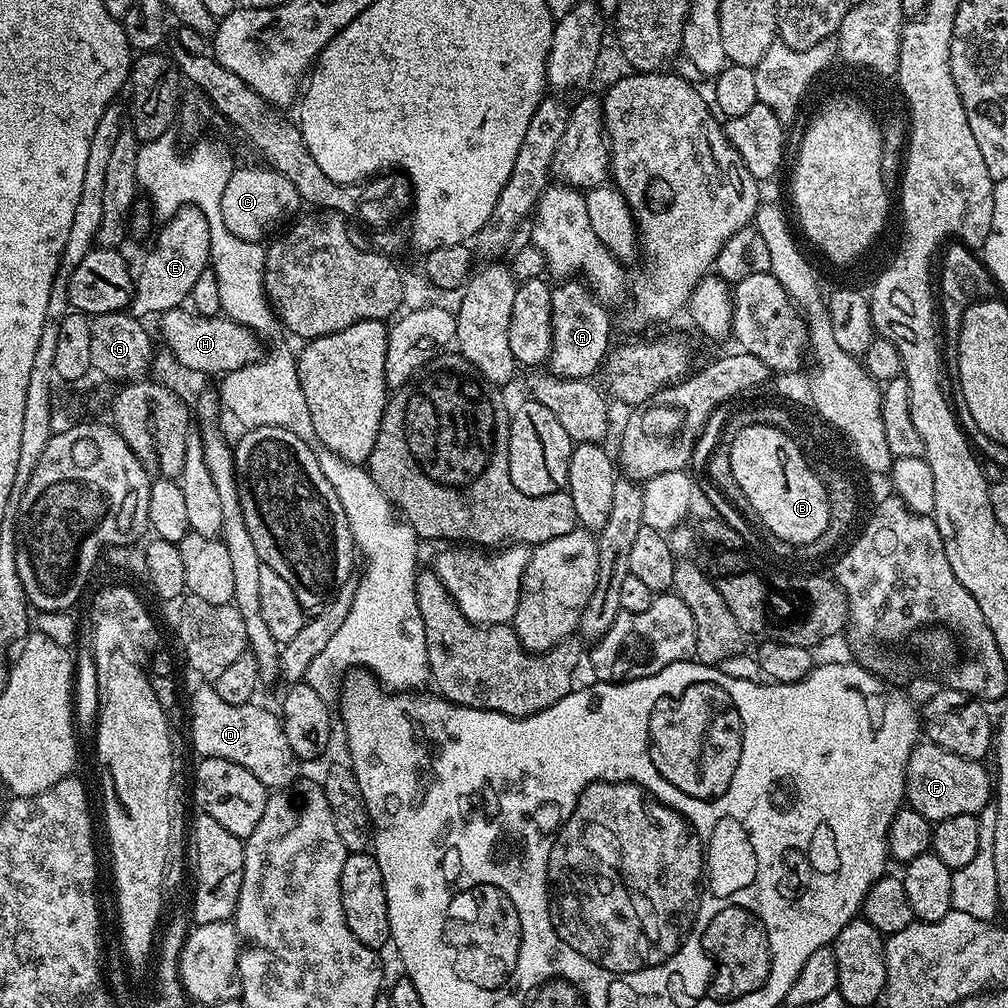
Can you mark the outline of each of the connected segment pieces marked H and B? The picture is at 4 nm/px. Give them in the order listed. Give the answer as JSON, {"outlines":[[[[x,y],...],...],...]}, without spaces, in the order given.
{"outlines":[[[[177,307],[160,313],[158,321],[165,346],[176,355],[176,360],[182,367],[189,368],[192,372],[227,374],[244,367],[245,364],[255,364],[261,359],[261,337],[252,329],[228,319],[223,314],[199,316],[197,312]]],[[[749,422],[744,429],[741,427],[730,446],[730,470],[734,470],[734,478],[738,481],[738,486],[742,486],[742,494],[746,494],[750,506],[758,514],[760,524],[769,533],[792,545],[814,542],[814,538],[818,538],[818,534],[822,534],[822,530],[826,530],[828,525],[828,499],[824,484],[812,467],[805,449],[803,452],[799,446],[795,439],[782,430],[755,422]]]]}

